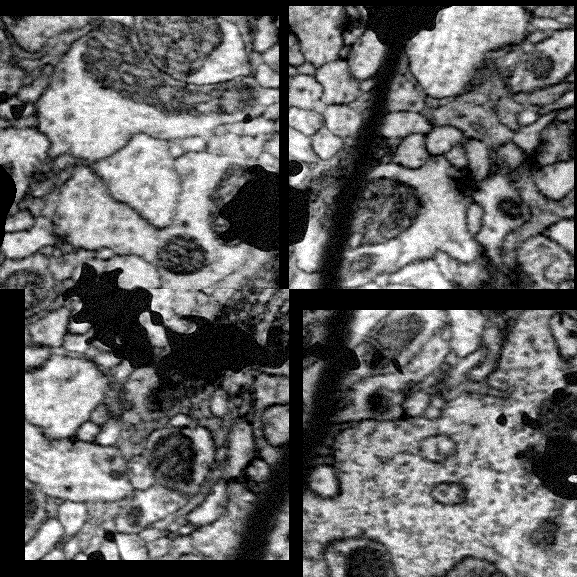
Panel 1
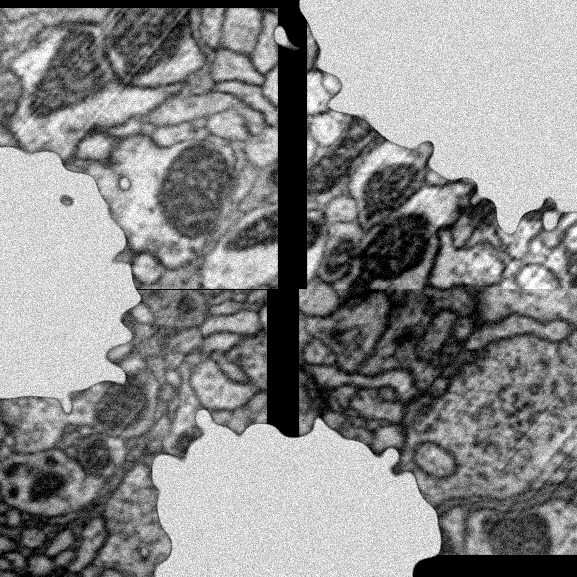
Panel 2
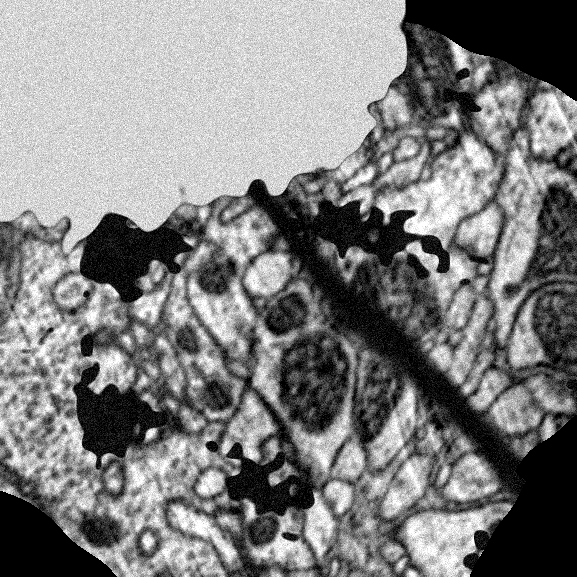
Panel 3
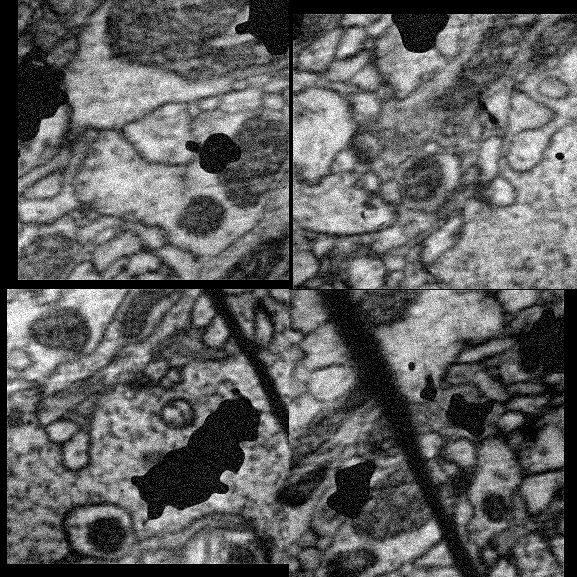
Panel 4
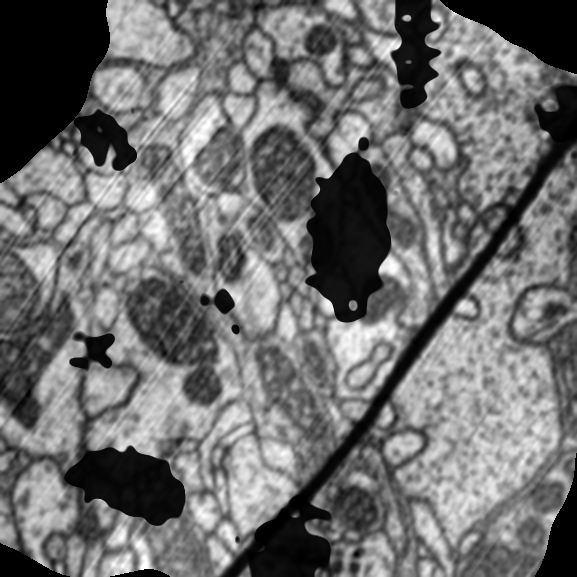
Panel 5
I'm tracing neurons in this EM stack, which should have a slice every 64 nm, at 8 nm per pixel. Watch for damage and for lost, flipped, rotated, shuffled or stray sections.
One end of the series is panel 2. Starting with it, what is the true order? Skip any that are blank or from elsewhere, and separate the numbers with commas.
2, 3, 5, 4, 1

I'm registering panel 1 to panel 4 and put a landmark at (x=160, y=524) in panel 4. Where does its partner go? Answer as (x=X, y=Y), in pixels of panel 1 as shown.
(x=416, y=559)

